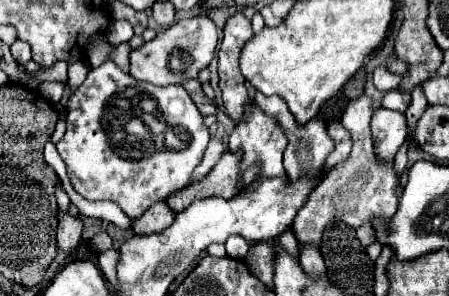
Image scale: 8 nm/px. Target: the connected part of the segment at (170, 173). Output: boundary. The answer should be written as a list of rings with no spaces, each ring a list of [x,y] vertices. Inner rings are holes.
[[[104,60],[98,68],[92,68],[90,74],[86,76],[86,80],[76,88],[76,92],[70,94],[68,100],[68,116],[66,116],[66,134],[64,138],[56,144],[58,154],[62,156],[64,164],[66,164],[66,172],[68,178],[74,186],[74,190],[92,202],[98,200],[110,200],[116,202],[130,218],[140,218],[152,204],[164,200],[168,194],[182,190],[184,186],[188,186],[194,168],[202,162],[204,150],[210,142],[210,132],[204,126],[204,116],[200,114],[200,110],[196,108],[196,104],[192,104],[192,98],[188,96],[188,92],[184,90],[184,86],[180,84],[172,84],[172,86],[152,86],[148,82],[140,82],[134,80],[132,76],[124,74],[112,60]],[[132,102],[156,102],[156,112],[158,118],[162,122],[166,122],[166,126],[170,130],[180,130],[180,148],[170,148],[164,144],[164,140],[160,140],[160,136],[154,140],[150,140],[152,144],[146,146],[146,138],[142,130],[136,132],[128,132],[128,126],[122,122],[116,122],[116,112],[132,112]],[[116,130],[124,130],[126,136],[110,136]]]

